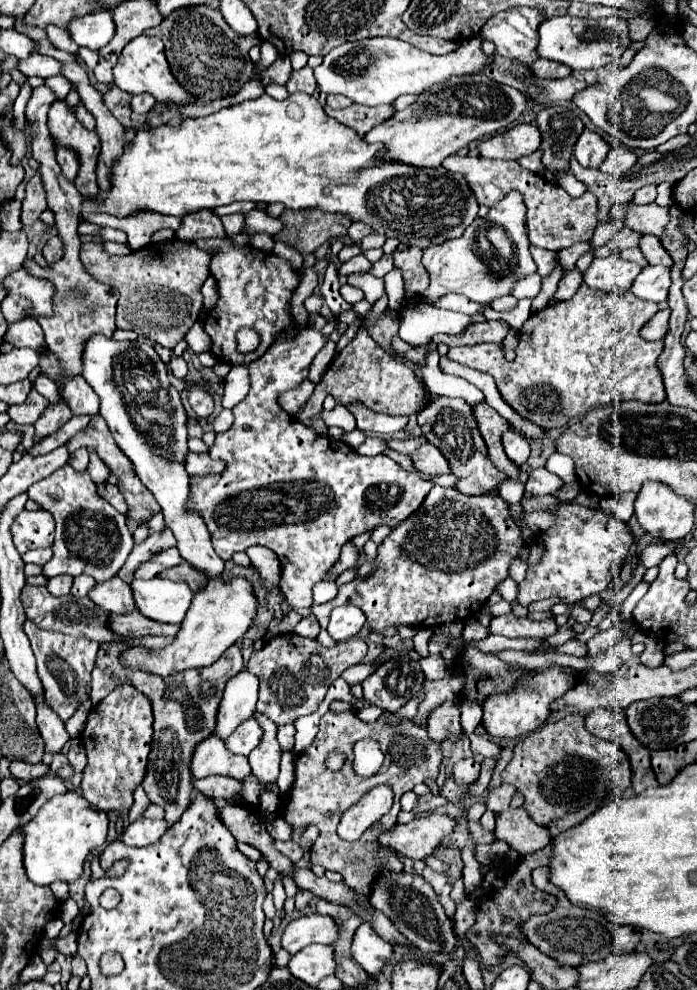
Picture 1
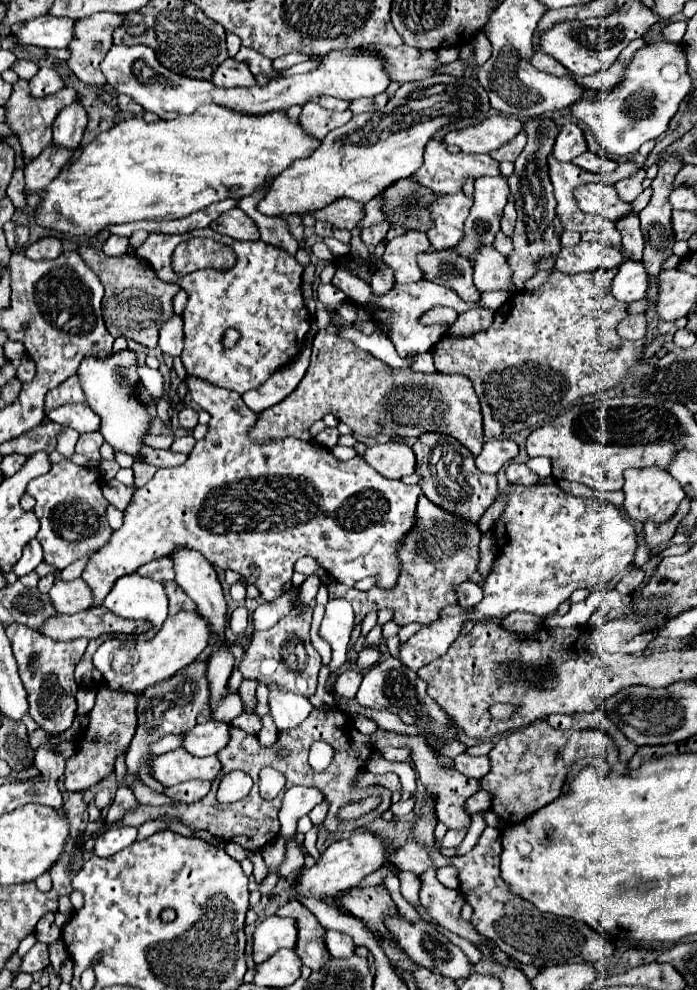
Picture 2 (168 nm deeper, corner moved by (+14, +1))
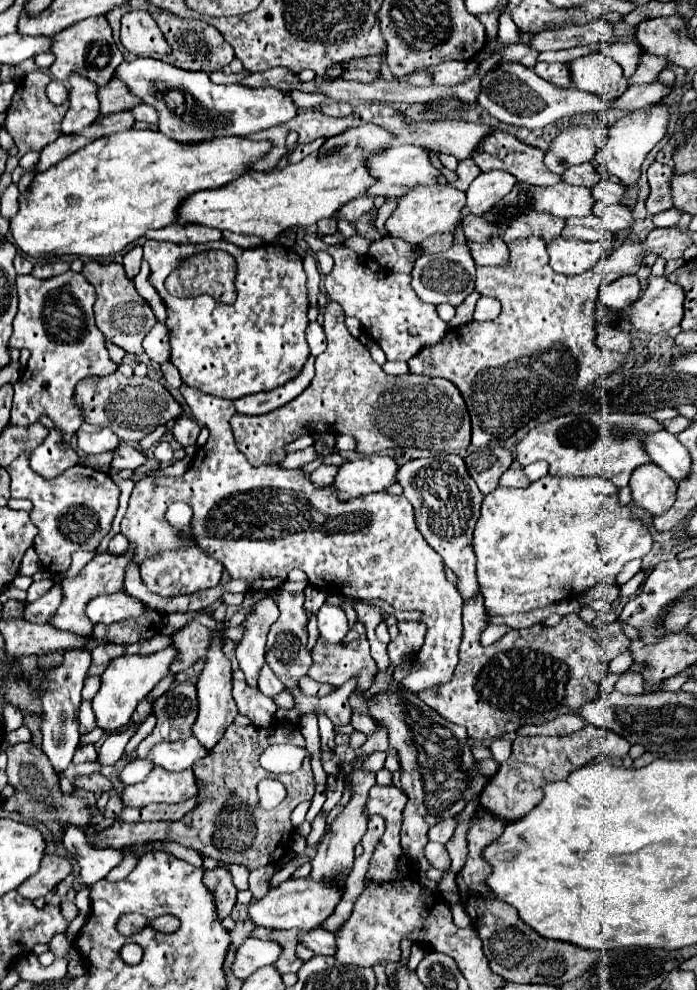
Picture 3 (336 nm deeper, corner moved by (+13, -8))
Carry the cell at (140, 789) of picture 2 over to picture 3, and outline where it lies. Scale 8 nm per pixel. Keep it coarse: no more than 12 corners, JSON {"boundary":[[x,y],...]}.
{"boundary":[[103,774],[81,776],[75,786],[109,792],[113,786]]}

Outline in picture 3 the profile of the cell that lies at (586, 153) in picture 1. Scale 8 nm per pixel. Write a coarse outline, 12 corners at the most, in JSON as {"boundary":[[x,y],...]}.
{"boundary":[[565,128],[551,142],[545,166],[563,174],[595,154],[591,128]]}

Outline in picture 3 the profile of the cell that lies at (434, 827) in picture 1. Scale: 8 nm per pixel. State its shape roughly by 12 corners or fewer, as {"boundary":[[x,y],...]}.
{"boundary":[[289,878],[249,906],[257,926],[311,930],[343,880]]}

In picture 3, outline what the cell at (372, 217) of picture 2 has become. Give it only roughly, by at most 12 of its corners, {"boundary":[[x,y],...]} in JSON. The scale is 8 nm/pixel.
{"boundary":[[421,186],[385,222],[389,236],[419,244],[457,234],[465,192]]}

